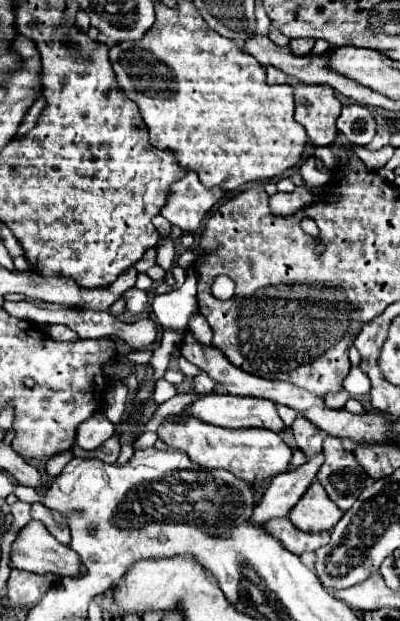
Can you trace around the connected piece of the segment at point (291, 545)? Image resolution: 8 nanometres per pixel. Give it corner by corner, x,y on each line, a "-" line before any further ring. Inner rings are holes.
273,518
269,522
265,522
265,530
277,538
289,552
293,552
295,556
301,556
307,550
317,550
321,546
325,546
329,542
329,534
301,534
301,530
297,530
293,526
293,522
289,522
289,518

